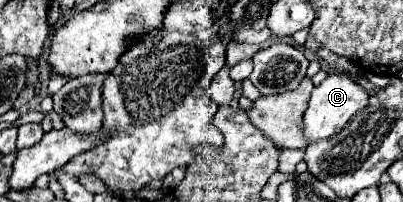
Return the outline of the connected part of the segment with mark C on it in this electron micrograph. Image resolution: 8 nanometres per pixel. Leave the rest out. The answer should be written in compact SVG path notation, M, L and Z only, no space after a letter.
M330 73L314 91L308 103L308 109L304 113L304 135L308 143L326 139L336 135L346 123L348 119L360 111L364 105L368 103L368 93L356 85L348 75L338 75L338 73Z

